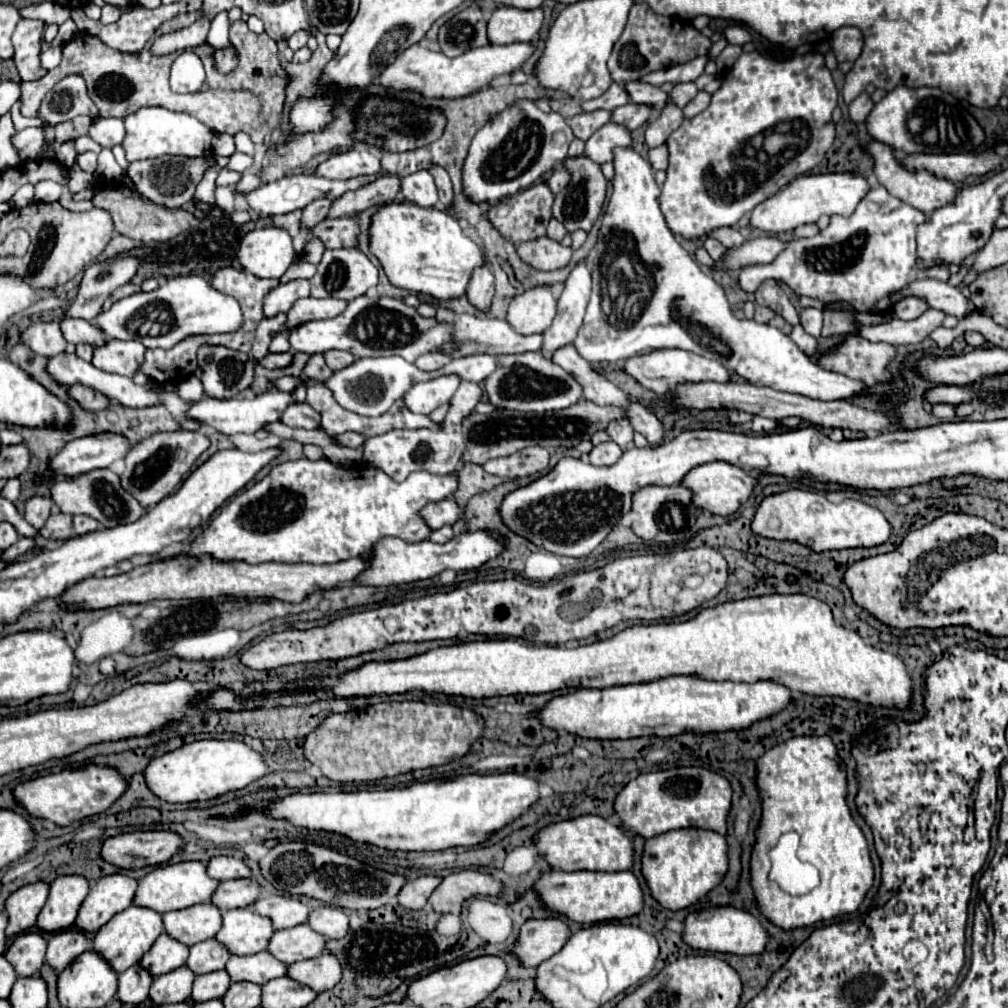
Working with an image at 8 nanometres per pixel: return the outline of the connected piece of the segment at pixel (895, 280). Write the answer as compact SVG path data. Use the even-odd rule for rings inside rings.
M875 186L865 194L849 218L831 216L831 224L817 236L795 238L775 262L757 266L761 282L773 278L785 282L797 296L809 296L821 302L845 300L855 310L869 314L887 312L893 306L893 290L901 290L917 278L947 280L947 268L939 270L939 266L933 266L929 270L919 270L915 268L915 250L907 250L907 244L915 248L915 230L925 218L927 214L921 210L891 196L883 186Z

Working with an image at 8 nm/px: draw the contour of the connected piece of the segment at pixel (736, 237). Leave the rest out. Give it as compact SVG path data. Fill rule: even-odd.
M721 226L721 228L715 228L709 232L713 238L717 238L723 246L727 248L733 248L733 246L741 246L741 242L745 240L741 236L741 232L735 228L735 226Z

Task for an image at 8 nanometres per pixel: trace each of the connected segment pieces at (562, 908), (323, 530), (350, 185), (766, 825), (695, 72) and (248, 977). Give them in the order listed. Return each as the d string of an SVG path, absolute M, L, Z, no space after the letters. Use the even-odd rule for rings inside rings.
M549 870L541 874L535 882L535 892L539 902L549 912L559 912L567 916L569 920L575 920L579 924L595 924L605 920L621 920L629 918L643 908L643 892L639 886L639 880L633 872L561 872L561 870Z
M299 458L299 460L293 460L293 462L283 462L283 464L277 464L271 468L271 472L257 484L253 484L253 488L245 488L243 492L239 492L227 506L221 508L221 512L211 520L211 524L205 528L205 532L191 544L191 550L187 550L185 554L201 554L201 550L205 550L205 554L217 554L217 558L225 558L225 562L231 562L231 560L243 560L243 562L249 562L249 564L261 564L261 562L287 562L287 564L293 564L293 562L309 562L309 564L333 564L333 562L341 562L341 560L349 560L349 558L357 558L357 556L363 556L367 554L375 542L379 542L383 536L397 536L405 542L419 542L419 540L427 540L431 530L429 526L421 520L419 516L419 510L429 504L429 502L439 502L439 500L445 500L447 496L451 496L457 488L457 480L453 476L437 476L437 474L429 474L425 470L421 472L413 472L409 474L409 478L405 478L403 482L393 482L385 472L381 470L373 470L373 468L341 468L333 462L329 462L327 458L323 460L307 460L307 458Z
M371 174L371 176L357 176L357 178L349 178L349 180L329 180L329 178L319 178L319 176L287 176L281 178L277 182L271 184L263 184L257 190L247 194L247 202L255 212L261 212L265 216L273 216L273 214L289 214L293 210L303 210L307 204L319 200L319 198L327 198L327 200L337 200L341 198L345 192L349 190L357 190L373 180L377 180L381 174Z
M789 738L771 750L767 750L757 760L757 792L761 796L761 822L755 832L755 846L751 852L751 888L757 898L759 912L773 922L775 926L783 930L795 930L805 928L821 920L831 920L839 914L851 914L859 908L863 902L867 890L873 886L873 864L867 850L867 840L861 832L861 828L855 824L855 820L849 814L845 796L847 796L847 780L845 772L837 764L837 750L831 738ZM783 832L797 832L801 836L799 846L799 858L803 862L813 864L821 872L821 884L813 888L805 896L789 896L785 894L777 884L769 882L769 848L773 848Z
M697 56L687 64L677 64L677 66L671 66L669 70L659 70L657 74L649 74L649 78L641 78L641 80L651 82L653 86L663 86L665 82L671 82L671 84L695 82L703 74L703 68L709 60L711 60L709 56Z
M259 952L253 956L231 956L225 964L231 982L253 982L265 984L273 978L285 976L287 966L275 960L269 952Z

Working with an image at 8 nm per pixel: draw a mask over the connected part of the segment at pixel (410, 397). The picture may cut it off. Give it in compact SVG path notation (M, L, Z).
M445 374L427 382L419 382L405 394L405 404L415 414L431 414L441 404L447 404L455 390L459 388L461 378L457 374Z

